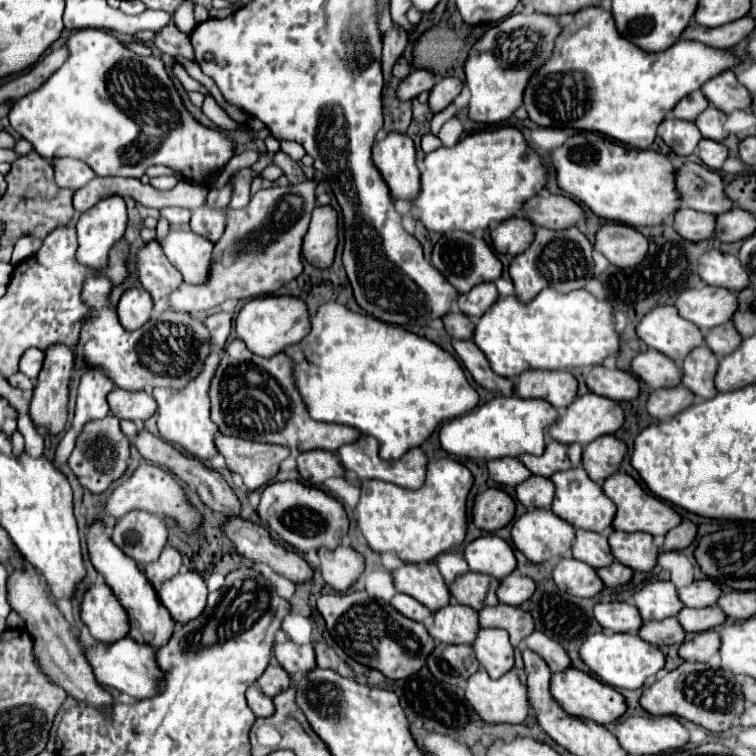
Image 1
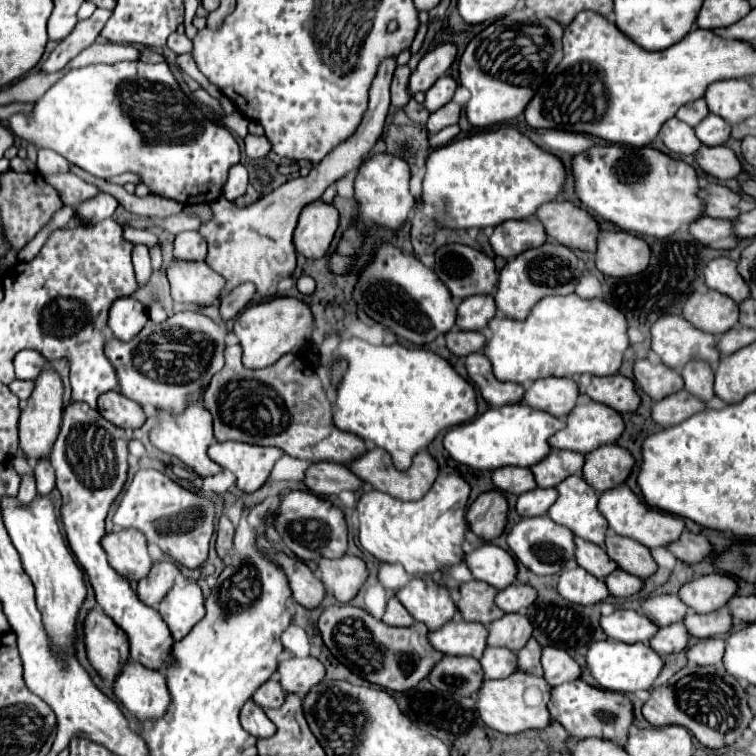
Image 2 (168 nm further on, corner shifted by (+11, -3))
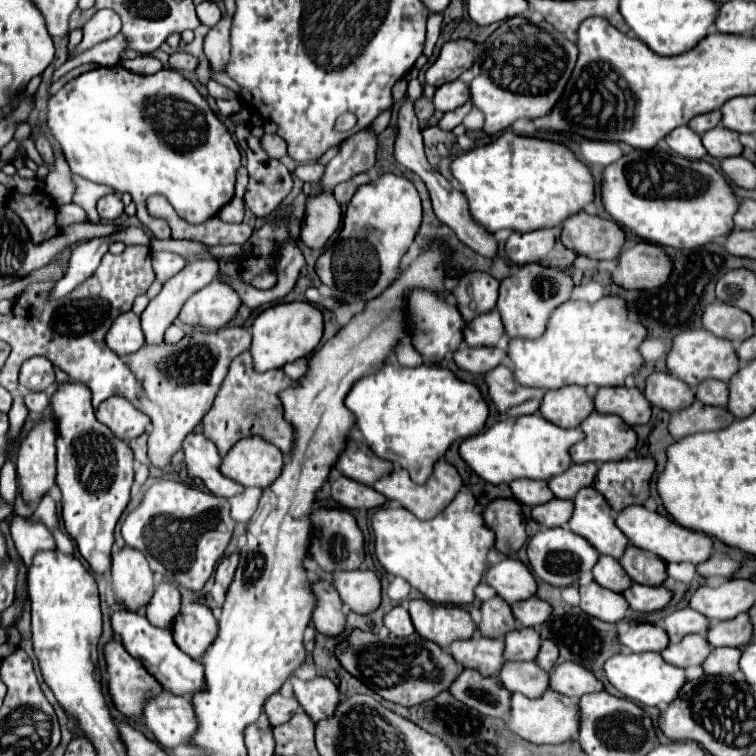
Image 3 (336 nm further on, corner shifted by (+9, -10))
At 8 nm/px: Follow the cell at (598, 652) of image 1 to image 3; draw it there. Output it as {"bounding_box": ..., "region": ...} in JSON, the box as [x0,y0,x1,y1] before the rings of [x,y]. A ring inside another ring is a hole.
{"bounding_box":[605,652,687,708],"region":[[[655,652],[615,654],[611,656],[611,660],[607,660],[605,674],[607,674],[607,680],[631,702],[643,704],[643,706],[659,706],[659,708],[665,708],[667,704],[671,704],[679,696],[679,690],[683,688],[683,684],[687,682],[683,668],[667,664],[661,658],[661,654],[655,654]]]}

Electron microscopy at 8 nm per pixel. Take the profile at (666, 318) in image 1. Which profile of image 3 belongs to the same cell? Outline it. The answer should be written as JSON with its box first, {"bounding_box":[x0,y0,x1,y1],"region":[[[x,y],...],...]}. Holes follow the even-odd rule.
{"bounding_box":[667,328,739,388],"region":[[[699,328],[699,330],[691,330],[691,332],[681,332],[679,336],[673,338],[673,348],[667,354],[667,368],[673,376],[681,378],[683,382],[687,382],[691,388],[695,388],[697,384],[701,384],[703,380],[723,380],[729,382],[731,376],[739,370],[739,356],[735,352],[735,346],[731,340],[723,340],[717,338],[715,334]]]}

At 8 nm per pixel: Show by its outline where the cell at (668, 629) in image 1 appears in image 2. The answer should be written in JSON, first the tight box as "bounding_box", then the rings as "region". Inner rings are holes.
{"bounding_box":[649,623,689,657],"region":[[[673,623],[667,627],[661,627],[649,641],[649,647],[653,647],[661,657],[671,655],[675,651],[683,651],[687,647],[689,633],[683,623]]]}

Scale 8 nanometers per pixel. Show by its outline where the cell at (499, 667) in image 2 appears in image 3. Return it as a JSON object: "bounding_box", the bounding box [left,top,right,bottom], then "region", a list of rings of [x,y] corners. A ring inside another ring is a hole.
{"bounding_box":[499,662,549,698],"region":[[[505,662],[499,680],[511,692],[521,692],[529,698],[539,698],[549,688],[549,672],[543,672],[535,662]]]}

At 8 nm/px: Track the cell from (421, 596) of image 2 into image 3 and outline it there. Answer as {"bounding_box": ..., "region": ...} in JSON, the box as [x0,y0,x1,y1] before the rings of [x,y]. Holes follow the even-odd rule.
{"bounding_box":[409,600,477,648],"region":[[[411,600],[409,614],[419,636],[447,648],[455,640],[469,640],[477,632],[477,624],[469,612],[459,606],[441,606],[429,600]]]}

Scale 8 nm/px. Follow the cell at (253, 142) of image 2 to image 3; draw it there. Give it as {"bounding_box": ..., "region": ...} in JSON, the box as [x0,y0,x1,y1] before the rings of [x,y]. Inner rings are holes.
{"bounding_box":[261,134,287,158],"region":[[[265,134],[261,138],[261,142],[263,142],[263,148],[265,148],[265,152],[269,156],[283,158],[287,154],[287,142],[281,136],[277,136],[277,134]]]}

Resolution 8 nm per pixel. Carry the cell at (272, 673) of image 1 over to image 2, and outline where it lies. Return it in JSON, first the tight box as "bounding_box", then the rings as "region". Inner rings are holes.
{"bounding_box":[253,677,285,709],"region":[[[273,677],[267,679],[267,681],[255,691],[255,695],[253,695],[253,701],[255,701],[259,707],[263,707],[263,709],[277,707],[277,705],[281,705],[283,699],[285,699],[285,693],[283,693],[279,681],[273,679]]]}

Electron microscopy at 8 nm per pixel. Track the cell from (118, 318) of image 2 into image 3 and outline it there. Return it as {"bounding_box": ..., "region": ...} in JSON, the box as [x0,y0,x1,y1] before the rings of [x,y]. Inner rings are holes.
{"bounding_box":[105,312,145,356],"region":[[[123,312],[113,326],[109,328],[105,336],[105,344],[117,354],[117,356],[127,356],[137,352],[145,344],[145,336],[141,332],[139,316],[133,312]]]}

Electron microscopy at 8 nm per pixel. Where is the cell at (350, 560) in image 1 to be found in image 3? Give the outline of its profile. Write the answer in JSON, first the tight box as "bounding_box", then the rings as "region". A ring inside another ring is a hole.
{"bounding_box":[333,570,381,614],"region":[[[371,570],[335,572],[333,586],[351,612],[371,614],[381,604],[381,580]]]}

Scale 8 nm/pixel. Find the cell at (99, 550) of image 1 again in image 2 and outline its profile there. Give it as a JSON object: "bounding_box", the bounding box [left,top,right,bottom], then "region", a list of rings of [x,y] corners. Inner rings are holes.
{"bounding_box":[51,403,173,669],"region":[[[71,403],[63,411],[63,425],[53,445],[51,461],[57,473],[57,489],[63,497],[61,519],[65,525],[65,535],[71,551],[89,577],[97,605],[127,633],[131,659],[149,669],[161,669],[161,665],[165,665],[165,657],[169,657],[173,637],[165,621],[161,621],[161,615],[153,607],[141,605],[141,599],[133,591],[127,577],[119,575],[109,565],[107,553],[101,547],[105,517],[127,481],[127,443],[125,431],[101,417],[99,411],[93,411],[89,405]]]}

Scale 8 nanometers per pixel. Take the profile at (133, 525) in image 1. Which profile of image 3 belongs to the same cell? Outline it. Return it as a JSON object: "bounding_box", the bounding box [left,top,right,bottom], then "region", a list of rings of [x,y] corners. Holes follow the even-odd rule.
{"bounding_box":[111,548,155,612],"region":[[[123,548],[113,554],[111,590],[115,602],[129,612],[137,612],[141,606],[149,604],[155,592],[153,572],[141,552],[135,552],[135,548]]]}

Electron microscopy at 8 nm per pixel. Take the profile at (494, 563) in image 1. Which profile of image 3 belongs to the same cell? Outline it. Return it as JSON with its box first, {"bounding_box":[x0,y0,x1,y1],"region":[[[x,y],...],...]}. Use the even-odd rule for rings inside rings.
{"bounding_box":[485,558,537,604],"region":[[[505,558],[499,564],[493,564],[485,574],[485,582],[493,586],[497,594],[509,604],[537,594],[537,582],[533,574],[521,560],[515,558]]]}

